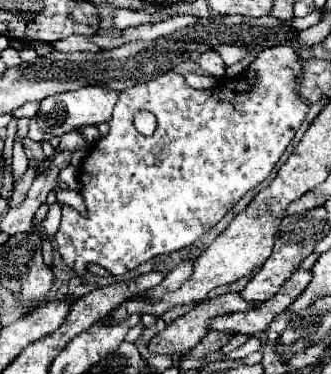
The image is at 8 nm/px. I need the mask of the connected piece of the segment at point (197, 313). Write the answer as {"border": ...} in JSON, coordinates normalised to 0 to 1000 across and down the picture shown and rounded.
{"border":[[[680,786],[637,802],[613,802],[577,834],[541,845],[498,882],[474,888],[444,930],[468,947],[559,947],[625,893],[625,856],[674,840],[740,834],[752,824],[764,824],[764,813],[740,807],[722,786]]]}

